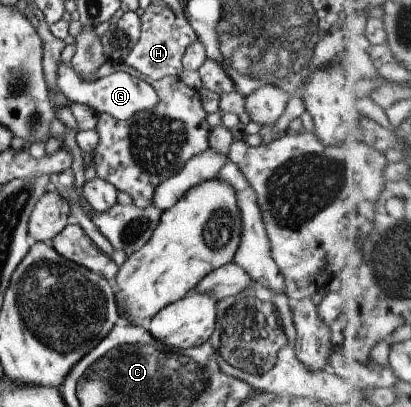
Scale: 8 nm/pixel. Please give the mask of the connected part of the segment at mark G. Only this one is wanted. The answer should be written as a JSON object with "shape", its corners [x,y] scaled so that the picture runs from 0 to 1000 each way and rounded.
{"shape":[[[146,152],[139,170],[136,209],[141,224],[151,226],[163,246],[212,258],[236,278],[253,275],[285,295],[309,295],[338,273],[367,270],[387,251],[382,229],[360,197],[345,189],[333,192],[307,177],[282,177],[226,201],[192,199],[178,165]]]}

